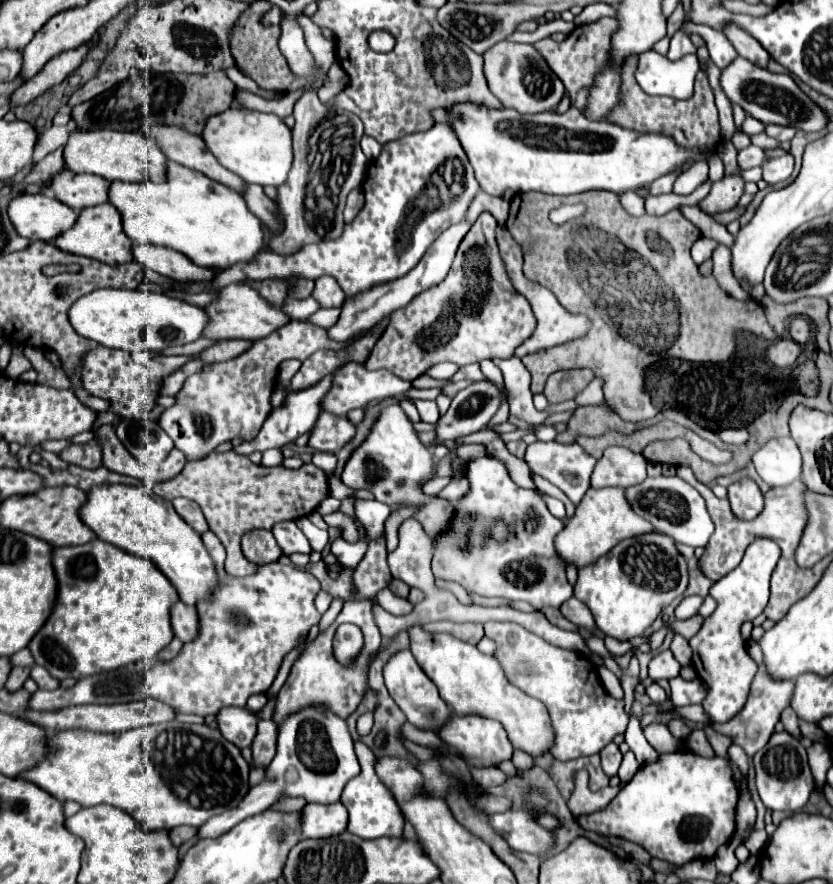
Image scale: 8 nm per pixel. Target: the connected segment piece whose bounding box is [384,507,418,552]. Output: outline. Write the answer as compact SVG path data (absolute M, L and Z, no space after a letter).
M402 508L393 512L385 521L385 537L387 552L394 551L398 546L398 529L402 522L414 515L418 508Z

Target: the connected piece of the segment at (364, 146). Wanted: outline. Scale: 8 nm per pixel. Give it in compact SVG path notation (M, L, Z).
M364 135L360 141L360 146L363 153L369 160L378 158L381 153L382 145L378 144L378 141L374 138Z

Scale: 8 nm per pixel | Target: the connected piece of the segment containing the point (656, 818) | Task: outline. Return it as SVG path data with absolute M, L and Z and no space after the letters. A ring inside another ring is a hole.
M690 750L662 754L658 762L642 766L636 776L618 792L618 796L604 808L588 816L580 816L578 824L584 830L598 832L602 836L626 838L640 844L652 858L666 860L670 864L682 866L698 856L714 856L716 850L730 840L734 834L734 810L738 802L738 790L732 780L732 770L728 760L714 756L702 758Z

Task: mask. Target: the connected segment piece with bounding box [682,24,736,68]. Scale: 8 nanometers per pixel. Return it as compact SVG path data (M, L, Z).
M684 24L682 32L686 32L686 34L700 34L704 38L706 46L708 46L712 62L718 68L724 68L728 62L732 62L732 56L736 56L734 48L732 48L732 42L728 42L728 38L722 32L714 30L714 28L698 26L698 24Z

